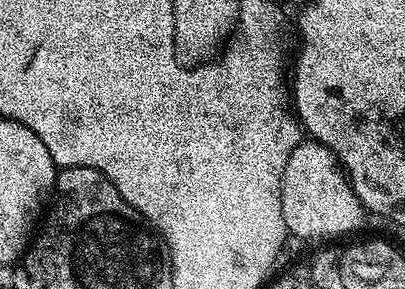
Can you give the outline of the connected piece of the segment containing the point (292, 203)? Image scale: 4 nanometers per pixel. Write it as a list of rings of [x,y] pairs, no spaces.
[[[313,141],[300,142],[296,149],[292,149],[288,165],[284,165],[280,205],[287,232],[298,239],[326,239],[329,235],[346,235],[361,225],[362,215],[364,216],[362,203],[350,188],[350,181],[346,178],[346,172],[342,170],[338,158],[323,143]]]

